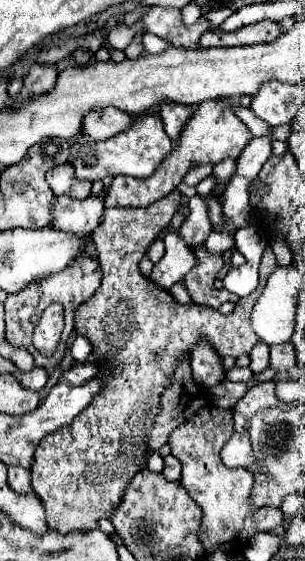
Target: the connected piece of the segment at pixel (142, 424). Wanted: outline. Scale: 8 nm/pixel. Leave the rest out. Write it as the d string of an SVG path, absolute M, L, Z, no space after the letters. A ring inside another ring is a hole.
M171 190L167 198L161 198L159 202L153 202L151 206L145 206L145 208L109 208L105 210L105 218L101 220L101 224L95 228L91 236L97 248L99 264L103 268L103 280L97 292L87 302L83 302L83 306L75 310L75 330L77 334L85 336L93 346L91 358L101 368L103 388L99 390L99 394L95 394L91 404L77 418L73 418L69 426L57 428L47 438L43 438L31 466L33 490L45 508L47 524L49 528L61 534L97 528L97 522L101 518L109 518L111 510L119 504L119 498L127 488L127 482L131 482L133 474L141 470L139 464L145 458L145 442L151 430L151 422L155 418L155 410L159 408L159 396L167 388L169 376L175 364L179 362L179 358L191 352L191 346L199 338L211 340L213 348L221 356L233 356L233 358L239 358L241 354L249 354L255 342L259 342L259 338L251 330L249 316L255 300L263 292L263 286L269 274L278 266L270 246L267 246L259 264L257 290L241 298L235 304L233 314L229 316L223 316L219 310L213 310L207 306L197 306L197 304L183 306L175 302L169 292L157 288L149 278L143 278L139 274L139 262L145 254L145 248L171 224L171 218L179 210L179 206L181 206L181 194L179 190Z

